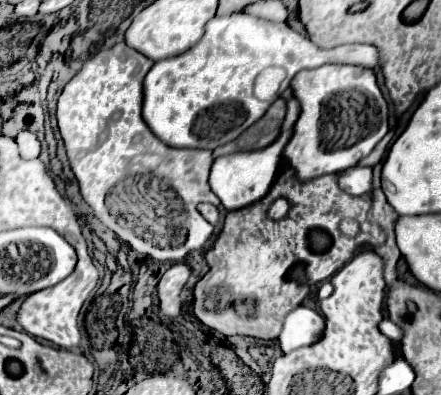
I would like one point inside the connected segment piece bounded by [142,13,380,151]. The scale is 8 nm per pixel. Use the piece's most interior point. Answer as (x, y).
(203, 98)

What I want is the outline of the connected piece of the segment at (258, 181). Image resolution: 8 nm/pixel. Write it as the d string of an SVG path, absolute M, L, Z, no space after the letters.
M288 101L286 103L286 117L282 121L282 133L278 135L278 141L274 141L274 145L266 145L266 149L238 151L238 153L230 153L230 155L222 155L222 157L214 159L208 183L226 211L234 211L234 209L242 209L246 205L252 205L268 193L268 189L272 187L272 183L276 179L278 167L282 163L282 149L290 139L296 119L298 119L298 103Z

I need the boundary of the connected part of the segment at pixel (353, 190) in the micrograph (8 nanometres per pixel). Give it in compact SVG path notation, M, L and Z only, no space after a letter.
M352 167L340 175L340 187L350 195L372 193L372 167Z

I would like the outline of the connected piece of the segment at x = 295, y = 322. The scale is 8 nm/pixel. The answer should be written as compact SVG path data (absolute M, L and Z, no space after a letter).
M308 307L294 309L286 319L282 333L278 335L280 349L290 353L302 345L312 345L322 337L324 331L324 317Z

